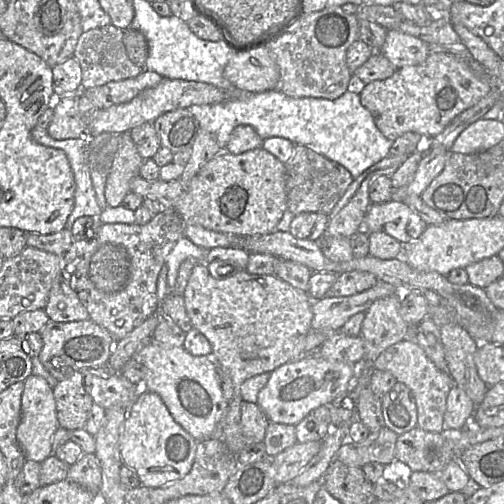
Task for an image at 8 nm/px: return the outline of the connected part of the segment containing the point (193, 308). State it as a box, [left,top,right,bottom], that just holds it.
[183,262,312,394]

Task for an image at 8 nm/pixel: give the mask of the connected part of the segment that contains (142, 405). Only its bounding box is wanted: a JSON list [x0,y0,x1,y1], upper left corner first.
[119,389,197,487]

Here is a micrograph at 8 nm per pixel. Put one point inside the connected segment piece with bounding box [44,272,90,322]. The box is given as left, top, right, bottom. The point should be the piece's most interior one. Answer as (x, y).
(64, 305)

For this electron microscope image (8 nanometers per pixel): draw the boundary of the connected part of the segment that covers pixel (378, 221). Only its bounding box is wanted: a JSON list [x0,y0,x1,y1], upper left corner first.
[363,200,427,243]

